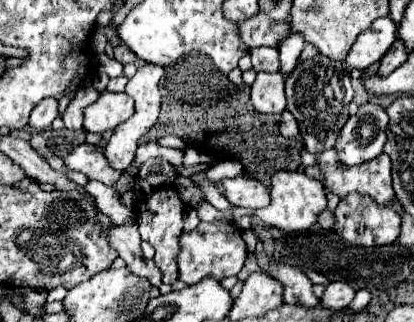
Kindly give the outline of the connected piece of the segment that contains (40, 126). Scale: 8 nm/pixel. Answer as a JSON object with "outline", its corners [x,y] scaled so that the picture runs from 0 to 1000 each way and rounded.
{"outline":[[[106,304],[72,354],[72,391],[87,404],[106,404],[126,385],[126,373],[140,366],[140,311],[135,304]]]}

